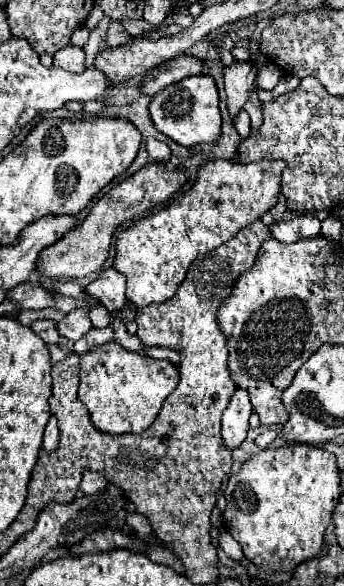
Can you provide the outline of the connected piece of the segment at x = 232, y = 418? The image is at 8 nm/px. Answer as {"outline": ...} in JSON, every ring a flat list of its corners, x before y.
{"outline":[[237,389,223,411,221,417,221,437,227,449,235,449,247,437,249,431,249,415,251,415,251,401,245,389]]}

